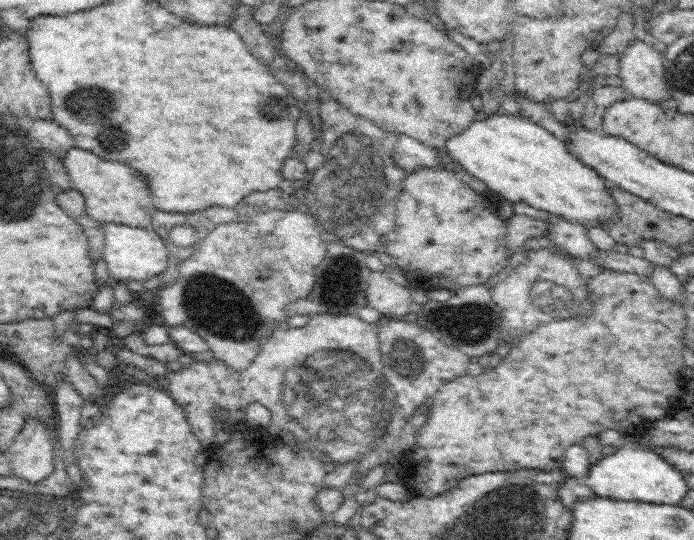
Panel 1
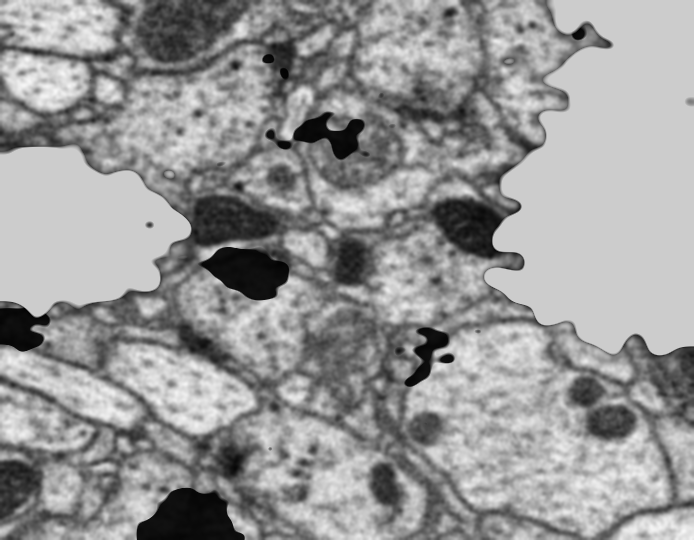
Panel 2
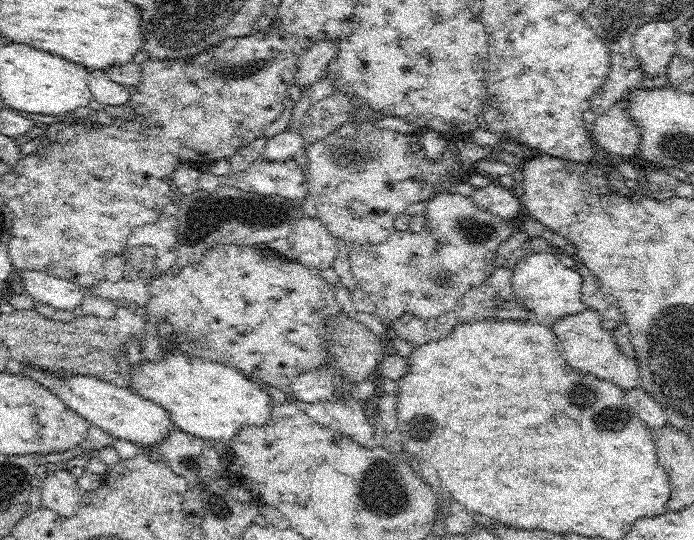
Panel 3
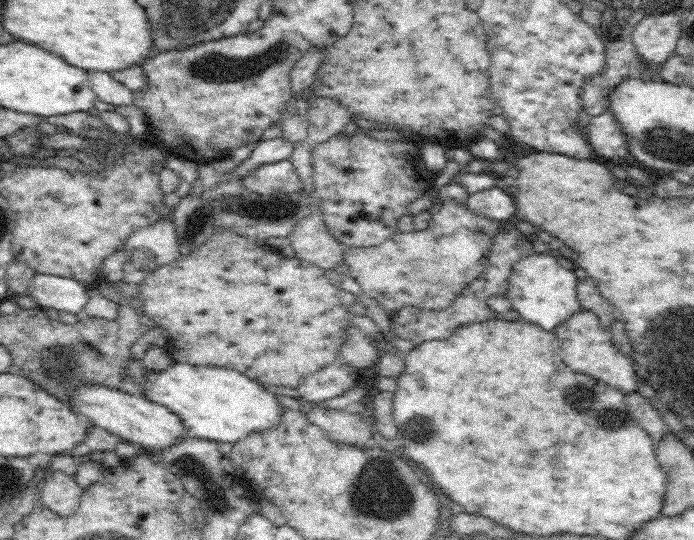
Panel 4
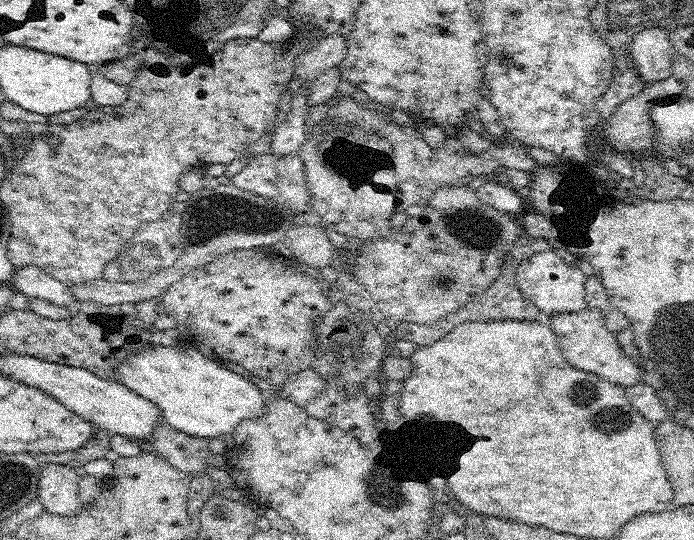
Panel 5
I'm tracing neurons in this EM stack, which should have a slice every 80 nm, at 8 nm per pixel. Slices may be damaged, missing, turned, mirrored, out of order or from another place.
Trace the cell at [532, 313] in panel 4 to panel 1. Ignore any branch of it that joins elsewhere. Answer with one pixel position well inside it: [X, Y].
[130, 253]

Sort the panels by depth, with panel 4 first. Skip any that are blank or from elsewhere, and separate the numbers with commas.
4, 3, 5, 2, 1

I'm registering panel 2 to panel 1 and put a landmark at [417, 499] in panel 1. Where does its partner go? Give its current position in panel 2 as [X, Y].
[266, 45]

